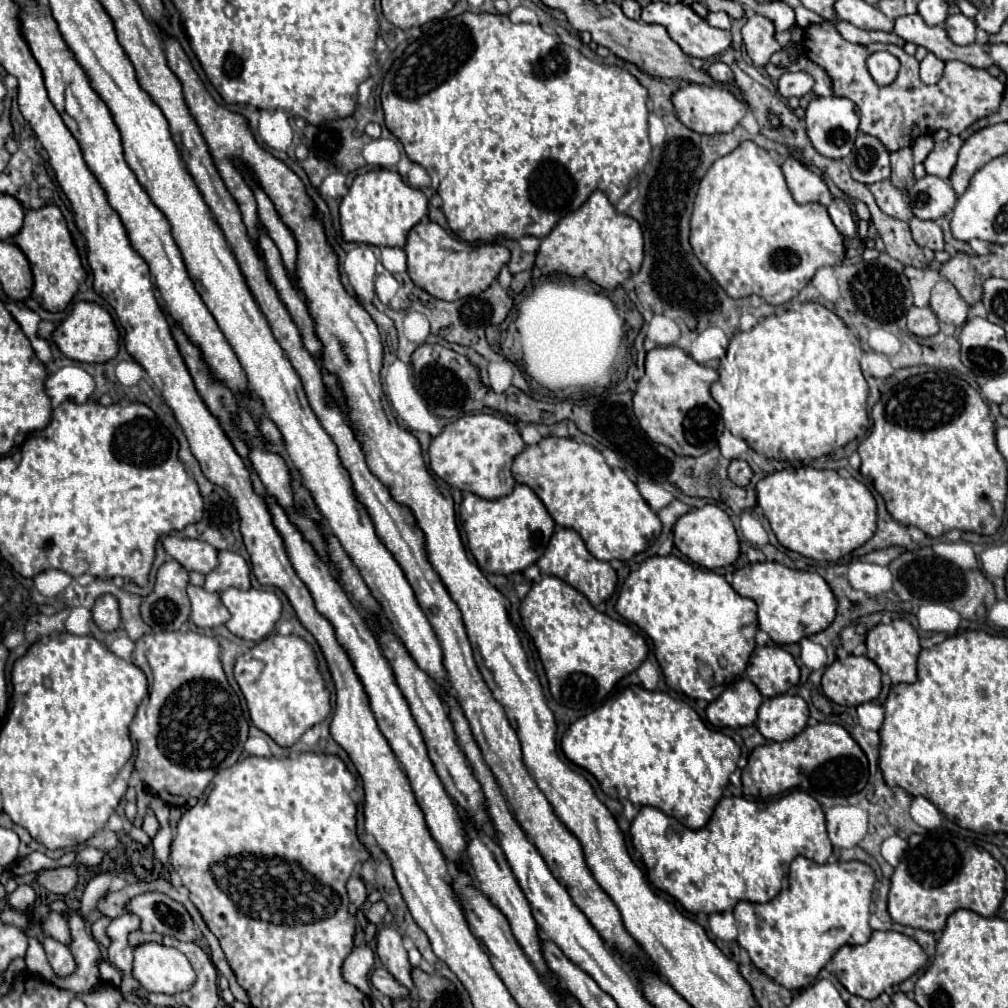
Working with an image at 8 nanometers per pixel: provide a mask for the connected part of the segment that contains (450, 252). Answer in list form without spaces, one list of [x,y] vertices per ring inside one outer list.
[[[420,221],[412,227],[404,251],[408,255],[408,275],[414,285],[442,301],[458,301],[460,297],[482,293],[510,261],[510,251],[504,245],[458,241],[432,221]]]

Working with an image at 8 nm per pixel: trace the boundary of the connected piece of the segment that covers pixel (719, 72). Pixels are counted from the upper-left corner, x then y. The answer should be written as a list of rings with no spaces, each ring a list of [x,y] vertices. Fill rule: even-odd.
[[[714,61],[714,63],[710,65],[710,69],[708,69],[708,75],[710,75],[716,83],[730,83],[730,81],[734,79],[732,69],[730,69],[726,63],[722,63],[722,61]]]

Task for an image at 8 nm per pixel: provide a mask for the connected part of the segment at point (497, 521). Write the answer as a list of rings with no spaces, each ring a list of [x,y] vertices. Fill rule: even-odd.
[[[516,485],[510,495],[494,501],[482,499],[474,493],[464,493],[464,501],[460,505],[460,521],[478,567],[484,573],[498,575],[518,573],[534,565],[542,557],[554,531],[554,519],[546,511],[540,497],[536,497],[528,485]]]

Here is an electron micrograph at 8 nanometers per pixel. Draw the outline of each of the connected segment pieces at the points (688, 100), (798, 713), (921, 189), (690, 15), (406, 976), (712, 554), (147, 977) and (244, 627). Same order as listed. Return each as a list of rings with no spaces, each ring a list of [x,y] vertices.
[[[688,83],[672,95],[672,103],[676,107],[676,113],[678,113],[680,121],[688,129],[692,129],[696,133],[704,133],[704,135],[730,133],[740,123],[740,119],[748,113],[748,105],[746,105],[744,99],[734,95],[730,89],[718,87],[718,85],[710,87],[710,85]]]
[[[776,695],[764,699],[758,709],[758,731],[770,741],[796,737],[808,723],[808,705],[800,695]]]
[[[926,175],[924,179],[918,179],[910,187],[908,197],[914,215],[918,219],[930,219],[930,221],[948,215],[958,199],[952,185],[934,175]]]
[[[662,1],[650,3],[650,5],[646,5],[642,9],[642,21],[644,23],[658,23],[658,25],[666,27],[668,35],[672,37],[672,41],[676,41],[686,55],[698,57],[698,59],[714,59],[722,51],[726,51],[730,47],[730,43],[732,43],[730,31],[710,27],[706,23],[706,19],[700,17],[700,15],[696,15],[692,11],[692,7],[688,7],[686,3],[676,3],[676,5],[668,5],[668,3],[662,3]]]
[[[382,927],[376,935],[376,953],[382,961],[382,965],[408,989],[412,989],[412,979],[410,971],[412,965],[408,963],[408,953],[402,945],[402,935],[394,927]]]
[[[704,505],[702,509],[692,509],[682,515],[674,525],[674,545],[682,555],[686,555],[692,563],[704,569],[728,567],[740,555],[740,541],[736,529],[724,509],[718,505]]]
[[[144,943],[134,947],[132,975],[140,981],[144,991],[168,995],[182,993],[196,981],[190,961],[178,949],[160,943]]]
[[[232,587],[222,591],[220,597],[232,615],[226,627],[248,641],[264,639],[282,613],[282,601],[274,591],[242,591]]]

